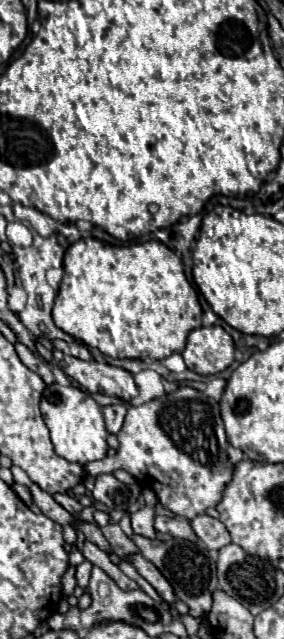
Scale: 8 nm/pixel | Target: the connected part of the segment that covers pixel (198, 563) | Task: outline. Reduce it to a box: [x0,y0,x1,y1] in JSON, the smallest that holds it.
[134,536,216,616]

